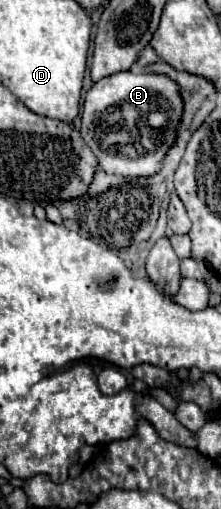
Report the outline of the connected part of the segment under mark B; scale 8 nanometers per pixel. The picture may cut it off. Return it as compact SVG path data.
M122 71L104 77L90 87L80 115L80 133L96 155L98 165L108 175L132 179L152 177L162 169L162 161L178 137L182 111L182 95L174 79L158 73L134 75L132 71Z

